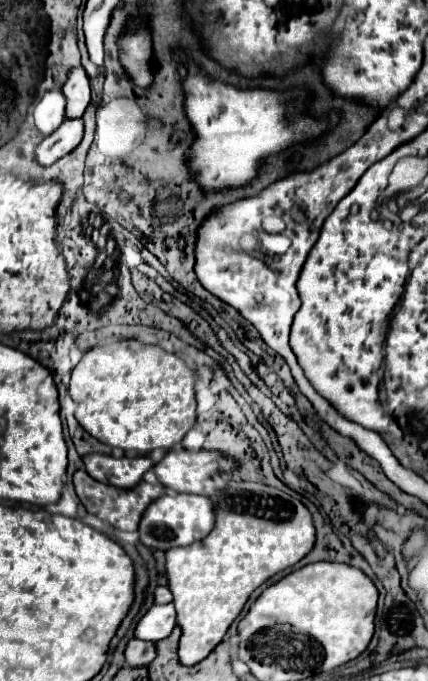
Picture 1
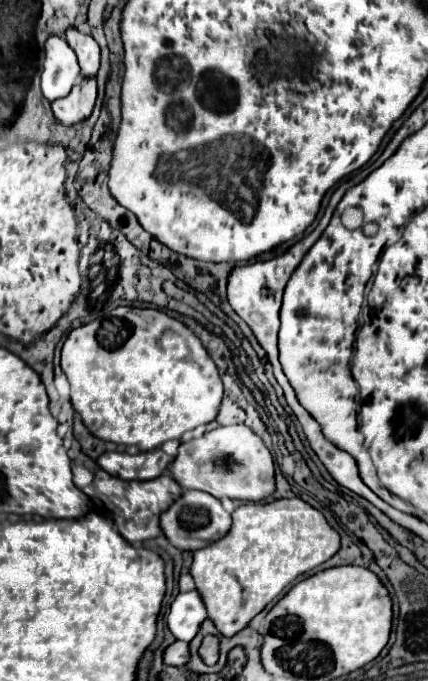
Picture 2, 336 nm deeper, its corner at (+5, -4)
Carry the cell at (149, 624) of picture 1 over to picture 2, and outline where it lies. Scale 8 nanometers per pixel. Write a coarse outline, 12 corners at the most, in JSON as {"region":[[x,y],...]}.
{"region":[[196,590],[170,606],[168,628],[190,642],[208,614]]}

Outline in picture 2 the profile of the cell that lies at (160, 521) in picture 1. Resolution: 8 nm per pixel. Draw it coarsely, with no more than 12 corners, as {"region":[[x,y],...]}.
{"region":[[184,490],[160,516],[172,546],[200,550],[228,534],[218,498]]}

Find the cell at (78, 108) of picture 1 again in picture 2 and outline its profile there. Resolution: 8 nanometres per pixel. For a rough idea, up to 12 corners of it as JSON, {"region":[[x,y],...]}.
{"region":[[78,28],[66,40],[78,56],[82,76],[100,66],[96,40]]}

